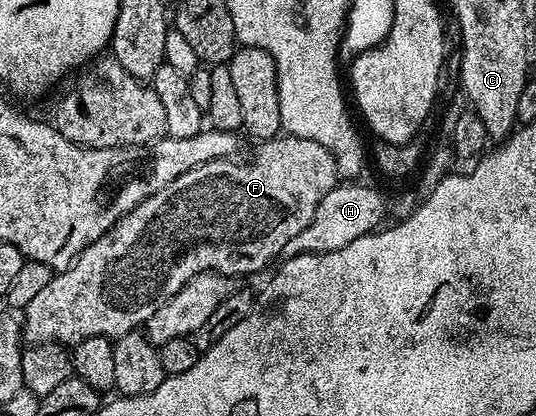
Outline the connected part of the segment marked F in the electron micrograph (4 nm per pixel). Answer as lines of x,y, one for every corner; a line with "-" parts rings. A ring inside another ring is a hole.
279,136
259,141
257,146
258,151
255,152
251,162
236,162
237,160
231,160
229,157
222,157
212,159
208,163
200,164
198,168
192,168
178,175
166,187
143,198
142,202
119,219
110,231
99,236
95,242
87,244
81,254
74,259
74,263
67,270
55,273
43,291
31,301
30,305
24,308
24,316
22,315
23,339
30,344
46,342
77,344
92,336
104,336
111,340
117,340
128,332
145,327
148,316
152,316
152,312
156,312
156,308
164,308
164,304
168,304
168,300
172,300
172,296
176,296
176,292
180,292
180,288
184,288
184,284
188,284
188,280
192,280
197,274
211,273
231,276
254,274
257,270
264,269
277,254
281,255
285,251
288,240
292,240
292,236
300,236
300,232
304,232
304,228
308,228
312,216
316,216
316,208
320,204
320,200
324,200
324,196
328,192
332,192
334,186
339,185
338,165
328,152
328,148
316,144
316,140
311,138

